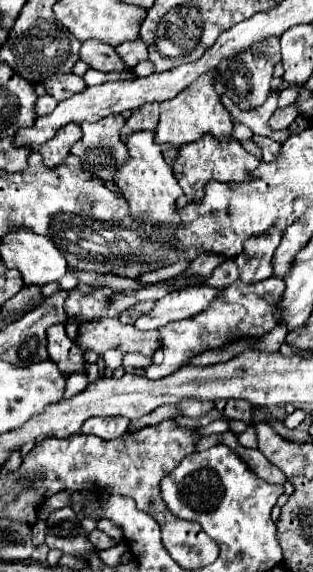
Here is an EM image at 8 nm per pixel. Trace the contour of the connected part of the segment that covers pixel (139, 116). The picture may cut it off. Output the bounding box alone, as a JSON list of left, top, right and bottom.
[122,103,158,139]

